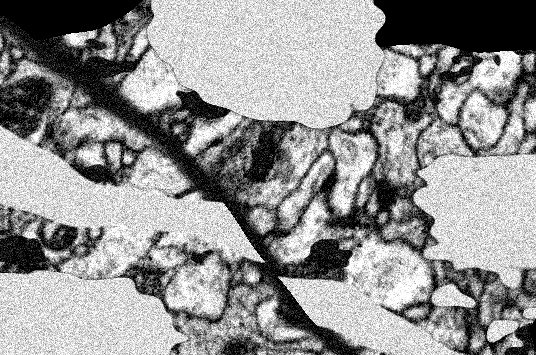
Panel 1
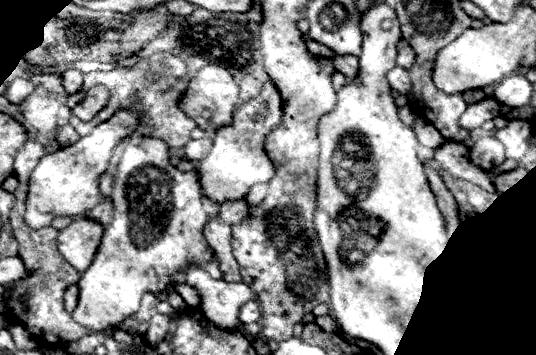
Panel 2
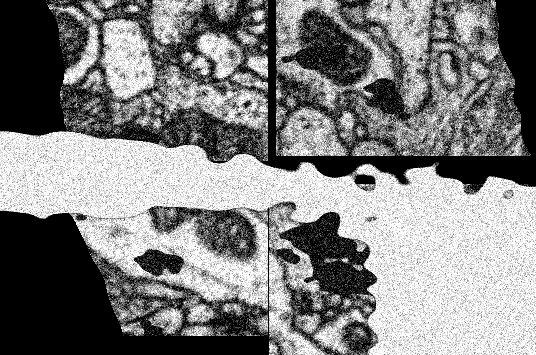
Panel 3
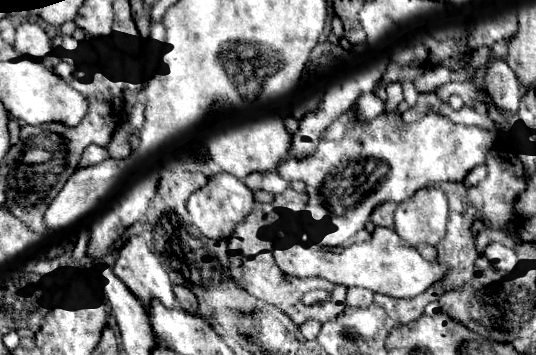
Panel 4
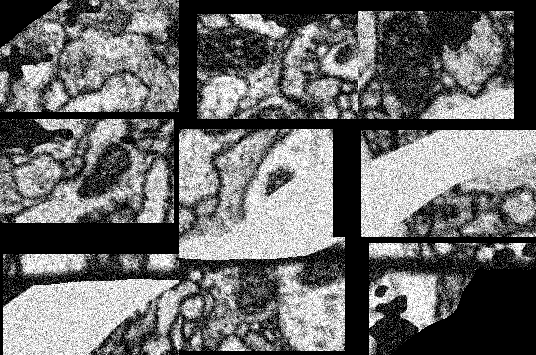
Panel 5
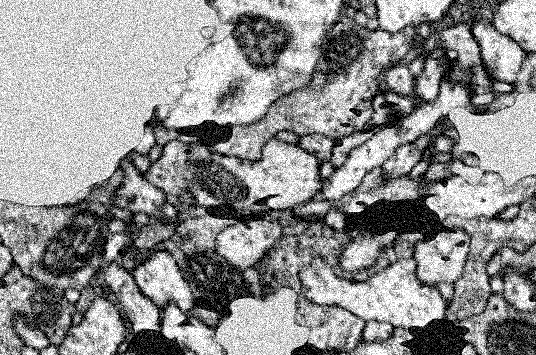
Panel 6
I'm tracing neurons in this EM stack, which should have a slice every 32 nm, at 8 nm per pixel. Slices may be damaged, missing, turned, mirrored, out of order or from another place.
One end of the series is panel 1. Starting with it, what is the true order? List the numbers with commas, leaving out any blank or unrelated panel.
1, 2, 3, 4, 5, 6

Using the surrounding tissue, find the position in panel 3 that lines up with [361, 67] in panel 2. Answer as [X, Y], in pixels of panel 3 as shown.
[300, 329]

